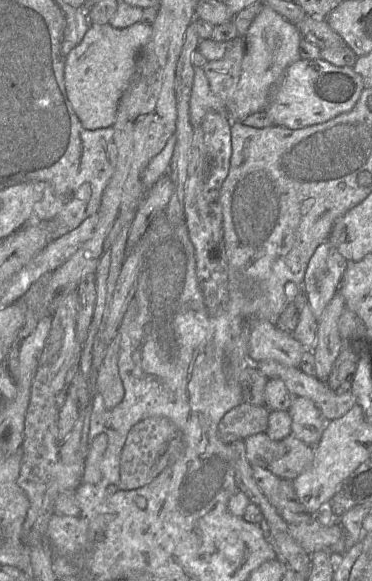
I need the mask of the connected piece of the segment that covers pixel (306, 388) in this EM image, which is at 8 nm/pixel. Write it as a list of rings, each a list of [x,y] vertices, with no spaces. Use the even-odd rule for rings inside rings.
[[[274,360],[259,361],[251,365],[255,365],[269,379],[281,379],[295,396],[310,399],[327,421],[342,417],[356,404],[351,391],[337,395],[326,382],[305,374],[298,367],[289,367]]]

